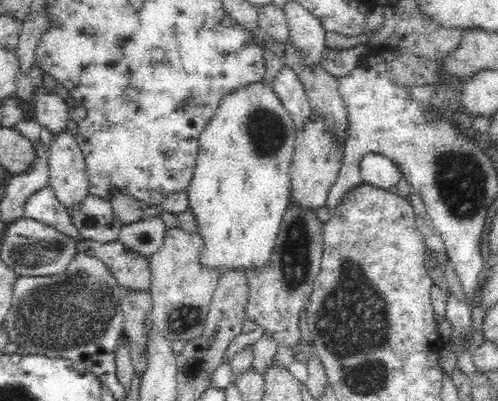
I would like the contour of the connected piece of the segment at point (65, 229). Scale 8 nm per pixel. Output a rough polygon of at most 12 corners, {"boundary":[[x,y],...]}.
{"boundary":[[51,185],[23,204],[23,216],[50,224],[77,241],[68,208]]}

